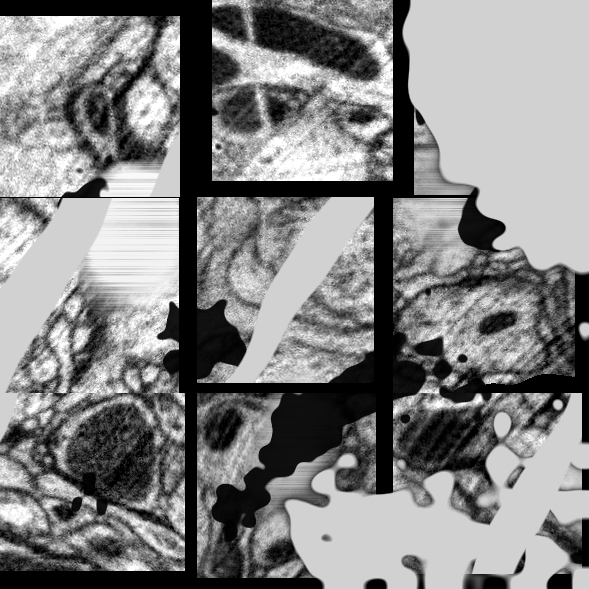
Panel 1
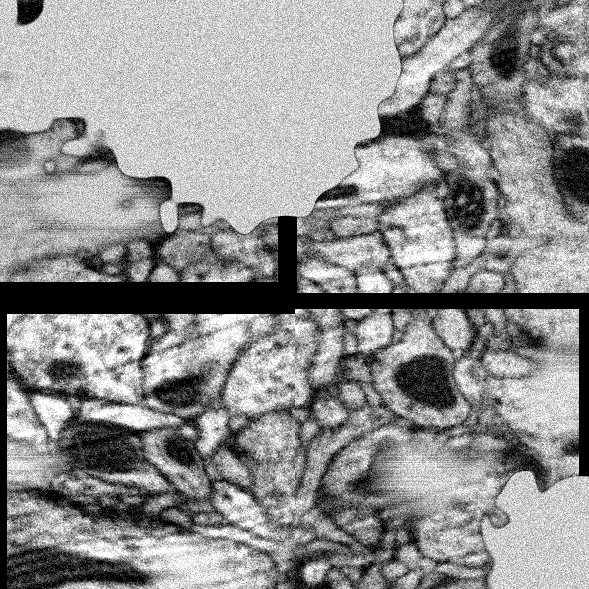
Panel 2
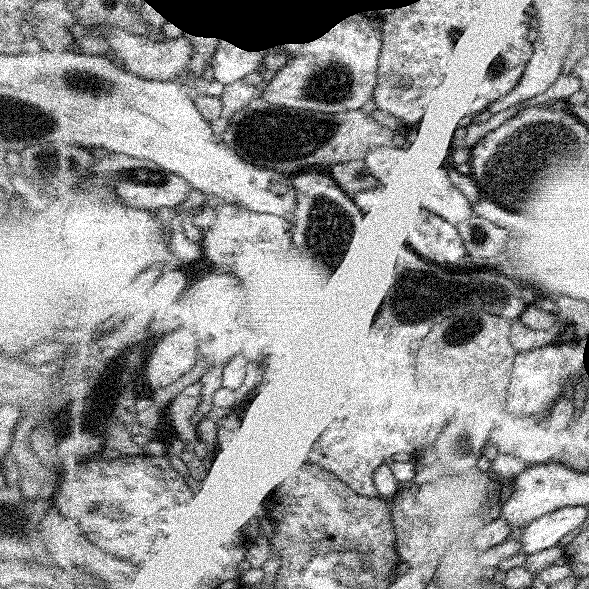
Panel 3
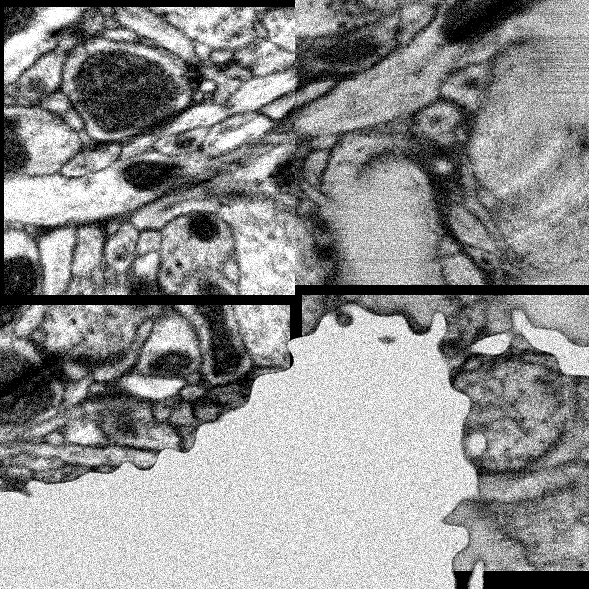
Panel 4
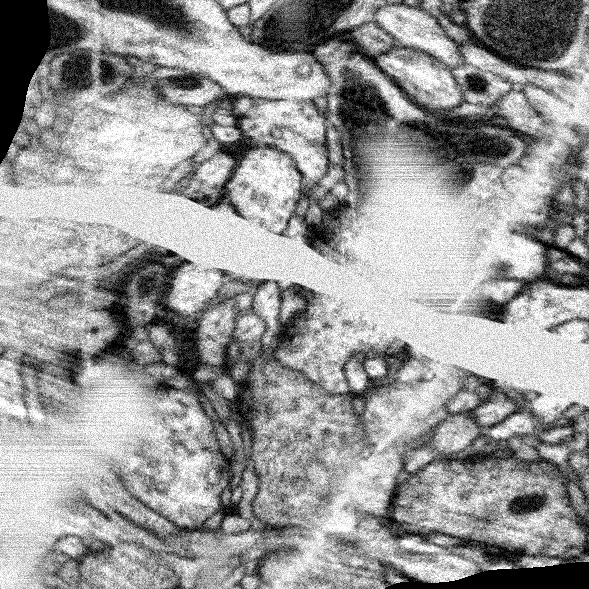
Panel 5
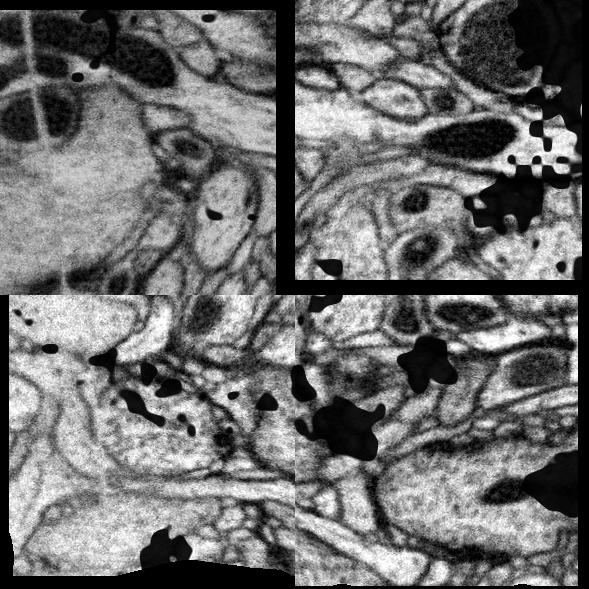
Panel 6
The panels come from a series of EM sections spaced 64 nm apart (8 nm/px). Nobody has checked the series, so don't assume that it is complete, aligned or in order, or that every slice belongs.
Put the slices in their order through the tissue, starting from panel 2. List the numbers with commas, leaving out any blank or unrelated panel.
2, 6, 4, 1, 5, 3

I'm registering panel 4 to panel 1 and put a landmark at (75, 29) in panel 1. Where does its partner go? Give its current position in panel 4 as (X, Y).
(527, 225)

